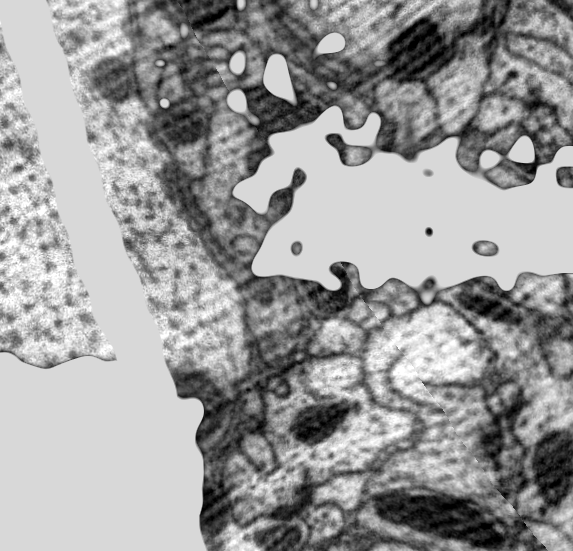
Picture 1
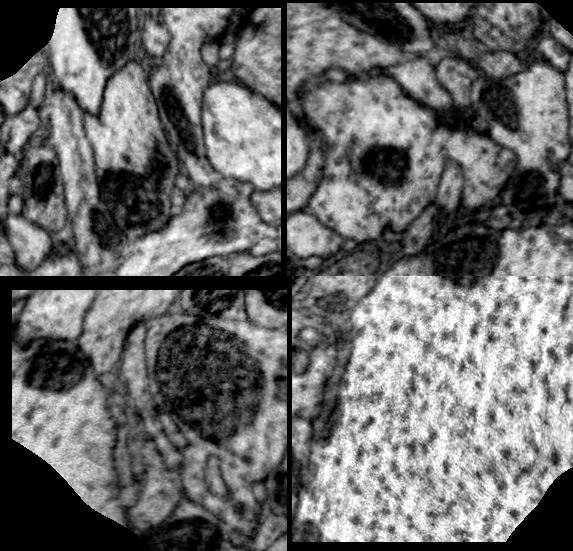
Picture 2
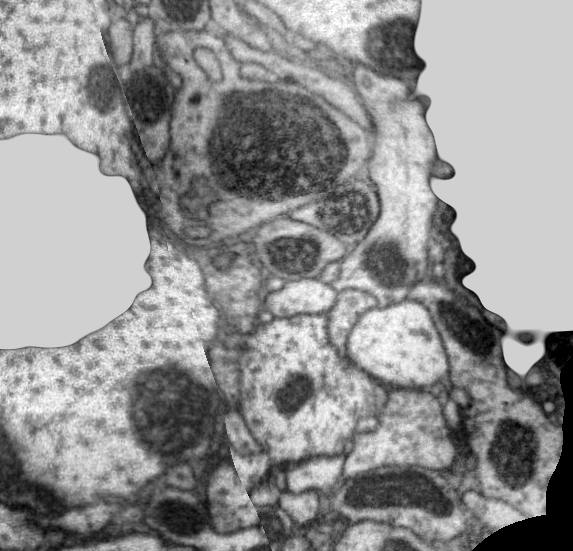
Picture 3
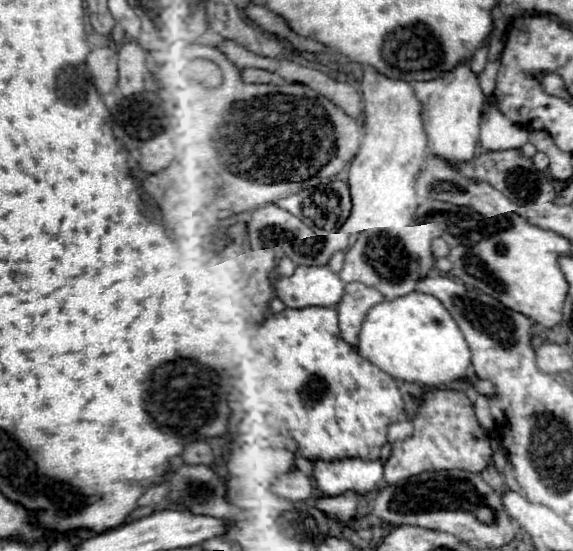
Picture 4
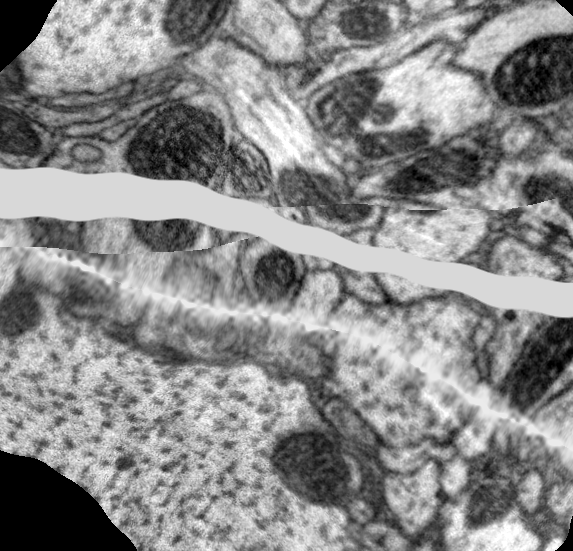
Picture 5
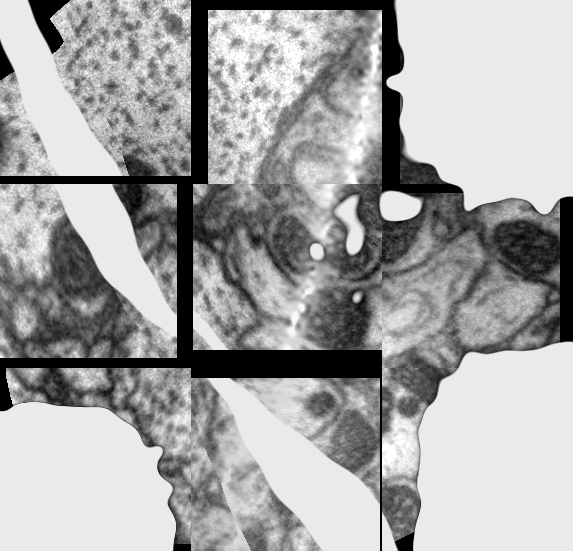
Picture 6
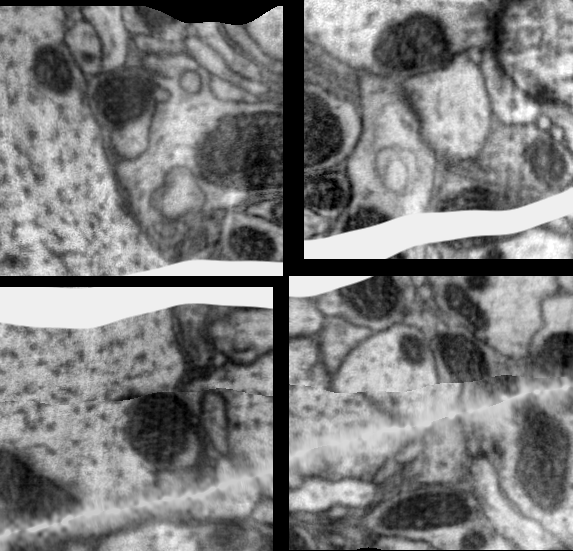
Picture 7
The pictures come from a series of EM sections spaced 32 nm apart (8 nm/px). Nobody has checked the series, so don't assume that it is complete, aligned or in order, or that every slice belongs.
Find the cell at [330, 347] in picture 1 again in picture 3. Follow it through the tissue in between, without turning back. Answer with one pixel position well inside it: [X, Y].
[303, 296]

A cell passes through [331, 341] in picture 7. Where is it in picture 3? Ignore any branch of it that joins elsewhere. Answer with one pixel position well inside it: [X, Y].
[352, 303]

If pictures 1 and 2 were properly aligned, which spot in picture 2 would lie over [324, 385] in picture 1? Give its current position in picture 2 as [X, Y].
[355, 201]

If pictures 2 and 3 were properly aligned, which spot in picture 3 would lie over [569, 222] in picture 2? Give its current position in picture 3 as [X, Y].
[106, 520]

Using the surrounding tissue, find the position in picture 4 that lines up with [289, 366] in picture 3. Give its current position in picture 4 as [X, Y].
[303, 363]

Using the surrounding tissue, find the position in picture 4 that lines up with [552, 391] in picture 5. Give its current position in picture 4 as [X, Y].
[422, 519]

